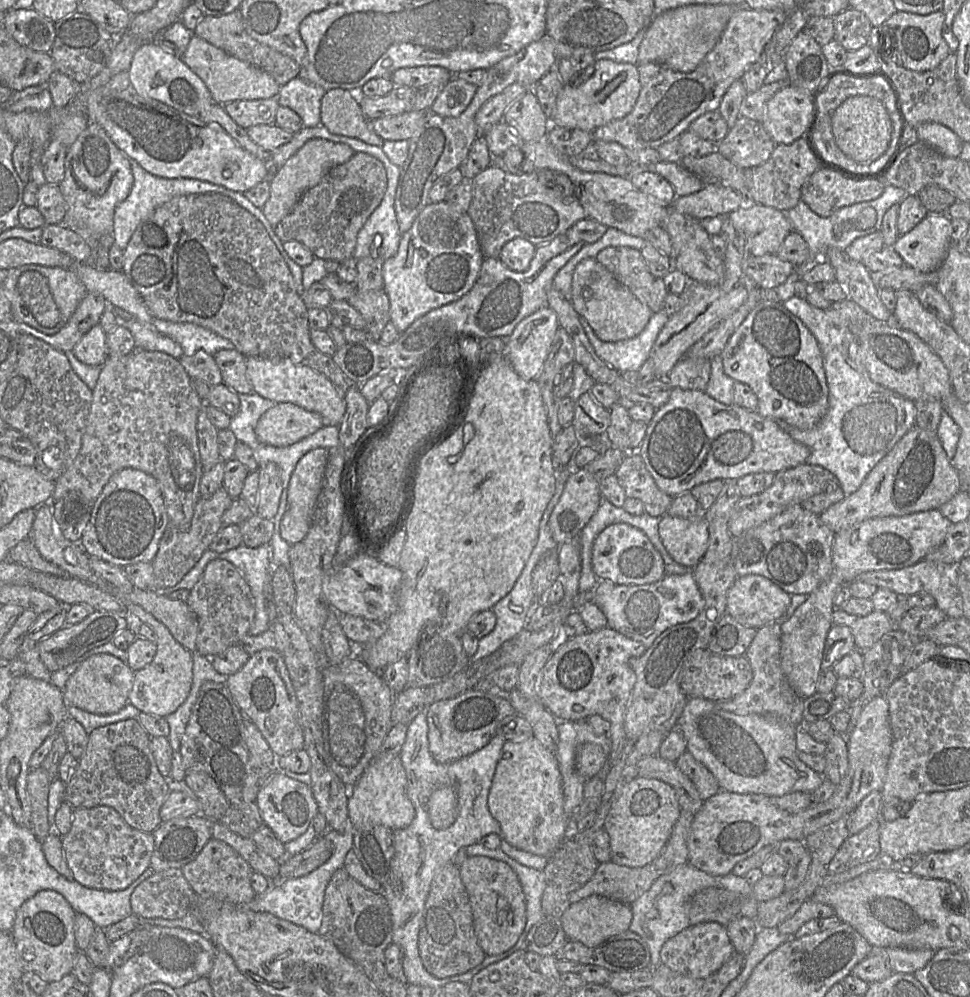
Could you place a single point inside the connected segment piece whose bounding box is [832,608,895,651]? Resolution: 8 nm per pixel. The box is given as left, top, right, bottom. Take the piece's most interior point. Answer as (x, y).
(866, 630)

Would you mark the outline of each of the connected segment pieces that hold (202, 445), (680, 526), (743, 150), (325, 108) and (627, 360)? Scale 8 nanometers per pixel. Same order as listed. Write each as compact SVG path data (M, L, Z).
M204 404L198 414L196 428L203 470L208 471L221 460L221 456L217 440L219 430L211 423L207 416L206 404Z
M703 513L691 519L665 514L660 518L658 532L673 560L690 569L696 567L708 549L709 529Z
M740 116L716 150L737 167L747 169L764 164L776 145L761 122Z
M344 89L327 90L321 100L321 125L331 133L382 147L384 140L372 128L357 102L357 95Z
M663 308L659 312L653 313L640 334L631 339L617 342L600 340L587 320L583 317L580 317L580 320L596 355L622 374L625 371L639 371L644 362L650 357L655 341L669 318Z

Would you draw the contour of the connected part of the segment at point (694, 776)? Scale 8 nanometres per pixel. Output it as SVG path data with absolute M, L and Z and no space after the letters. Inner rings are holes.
M687 750L678 757L675 764L693 782L702 801L709 799L720 790L714 775Z

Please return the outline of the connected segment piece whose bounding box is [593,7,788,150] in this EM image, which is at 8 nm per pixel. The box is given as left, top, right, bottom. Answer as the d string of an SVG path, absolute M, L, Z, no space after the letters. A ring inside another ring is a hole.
M740 7L731 16L715 47L691 72L675 71L657 63L637 64L641 90L632 111L593 131L593 140L616 142L625 150L658 148L679 138L690 124L711 111L718 111L731 84L742 79L747 70L761 63L764 50L788 13L783 10L754 10Z

